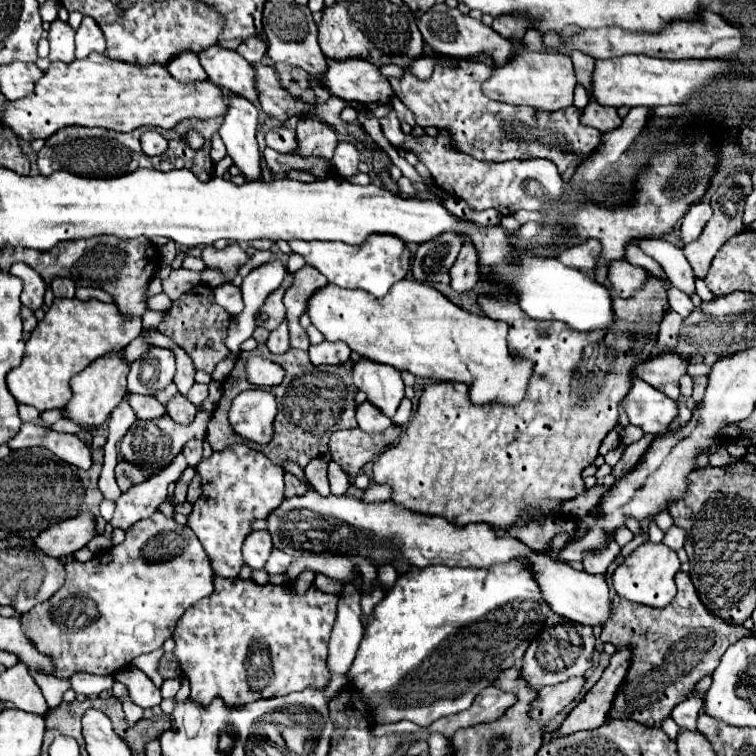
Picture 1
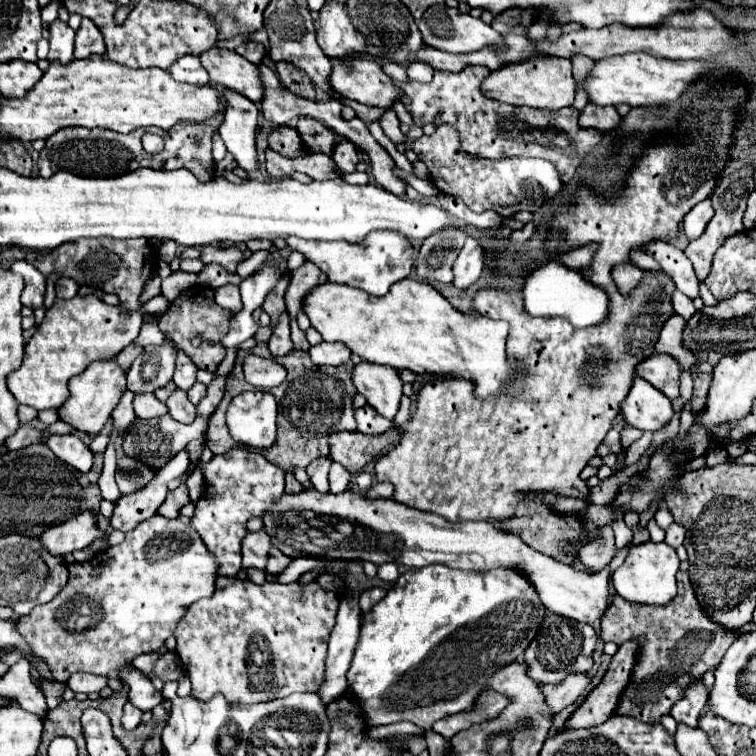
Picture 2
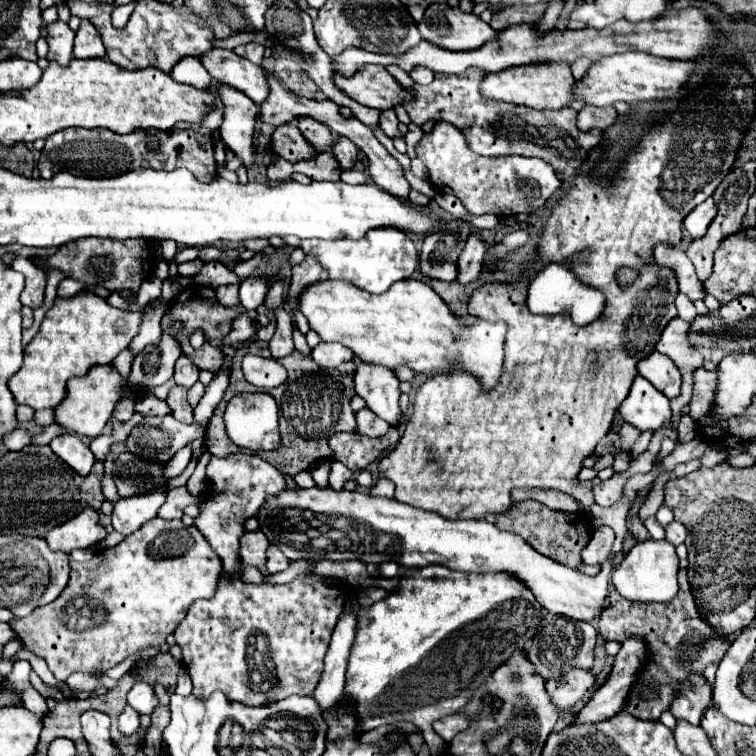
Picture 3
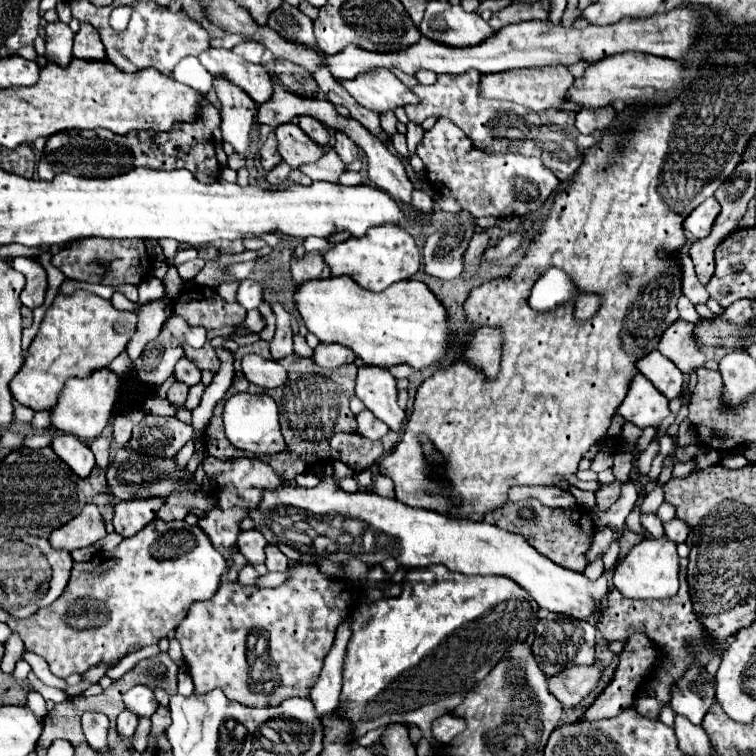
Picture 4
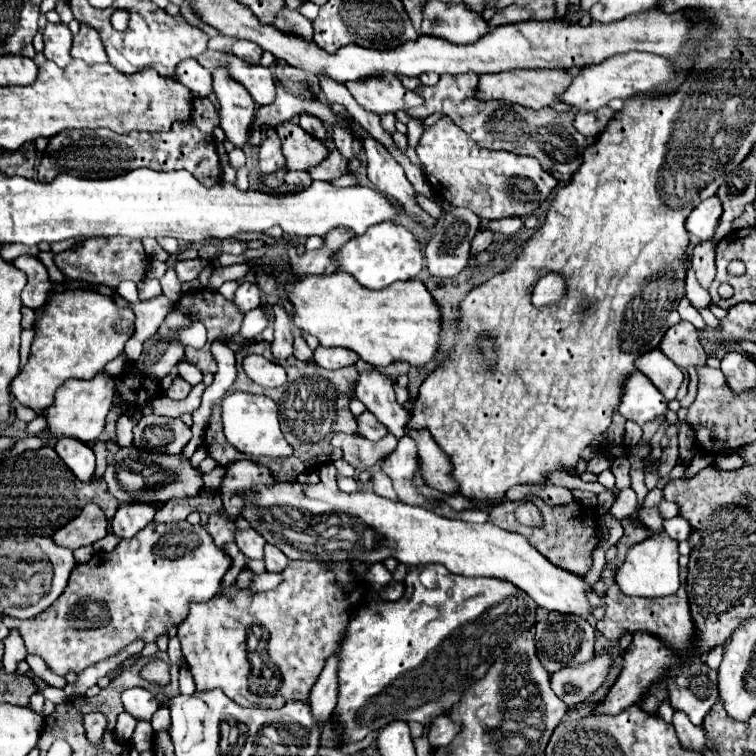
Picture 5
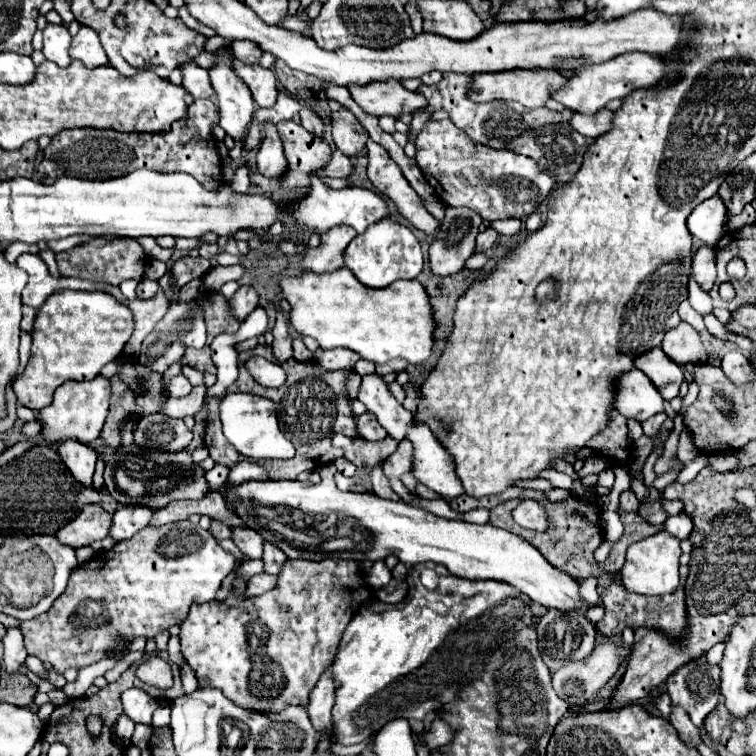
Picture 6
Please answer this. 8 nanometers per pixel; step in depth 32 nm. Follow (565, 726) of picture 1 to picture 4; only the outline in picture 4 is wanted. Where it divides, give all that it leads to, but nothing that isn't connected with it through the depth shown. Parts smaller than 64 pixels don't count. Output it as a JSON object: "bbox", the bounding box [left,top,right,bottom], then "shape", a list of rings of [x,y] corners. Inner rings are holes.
{"bbox":[582,634,658,720],"shape":[[[632,634],[622,652],[618,654],[618,666],[616,666],[616,672],[610,680],[610,684],[596,696],[596,700],[584,710],[582,718],[584,720],[602,720],[602,718],[612,718],[616,714],[620,714],[624,708],[632,706],[632,698],[634,698],[634,692],[638,688],[638,684],[646,678],[646,674],[652,672],[654,664],[656,664],[658,656],[656,656],[656,648],[650,644],[650,640],[644,636],[644,634]]]}

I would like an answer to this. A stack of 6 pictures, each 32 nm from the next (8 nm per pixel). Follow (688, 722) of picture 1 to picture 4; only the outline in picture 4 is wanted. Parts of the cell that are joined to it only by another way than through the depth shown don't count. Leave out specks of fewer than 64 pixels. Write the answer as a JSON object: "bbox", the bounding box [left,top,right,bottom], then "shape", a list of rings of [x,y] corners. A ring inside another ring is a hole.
{"bbox":[670,668,714,724],"shape":[[[690,668],[674,686],[670,708],[676,716],[686,716],[692,724],[700,724],[708,708],[714,704],[714,680],[698,668]]]}

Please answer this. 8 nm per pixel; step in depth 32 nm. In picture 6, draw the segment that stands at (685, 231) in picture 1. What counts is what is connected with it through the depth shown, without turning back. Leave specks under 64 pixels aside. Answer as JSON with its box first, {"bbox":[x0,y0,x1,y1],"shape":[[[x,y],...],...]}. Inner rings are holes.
{"bbox":[688,196,726,244],"shape":[[[712,196],[698,204],[692,214],[688,216],[688,230],[694,238],[704,244],[716,244],[722,234],[726,208],[720,196]]]}

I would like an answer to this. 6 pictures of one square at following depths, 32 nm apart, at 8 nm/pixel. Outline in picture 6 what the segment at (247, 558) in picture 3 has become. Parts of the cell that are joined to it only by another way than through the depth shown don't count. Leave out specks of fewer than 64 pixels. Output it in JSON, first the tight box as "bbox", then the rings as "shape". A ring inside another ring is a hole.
{"bbox":[232,528,264,558],"shape":[[[234,528],[232,540],[242,550],[244,556],[248,556],[248,558],[262,558],[264,538],[256,530],[252,530],[252,528]]]}

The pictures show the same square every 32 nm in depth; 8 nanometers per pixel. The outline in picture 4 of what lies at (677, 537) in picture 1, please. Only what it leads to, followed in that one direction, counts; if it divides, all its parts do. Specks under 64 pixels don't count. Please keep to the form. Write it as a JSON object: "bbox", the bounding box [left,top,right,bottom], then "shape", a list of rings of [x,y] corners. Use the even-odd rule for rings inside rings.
{"bbox":[664,518,688,544],"shape":[[[674,518],[674,520],[666,522],[666,524],[664,524],[664,530],[666,530],[668,540],[672,540],[674,544],[684,542],[684,540],[686,540],[686,536],[688,536],[688,526],[686,526],[682,520],[678,520],[678,518]]]}

